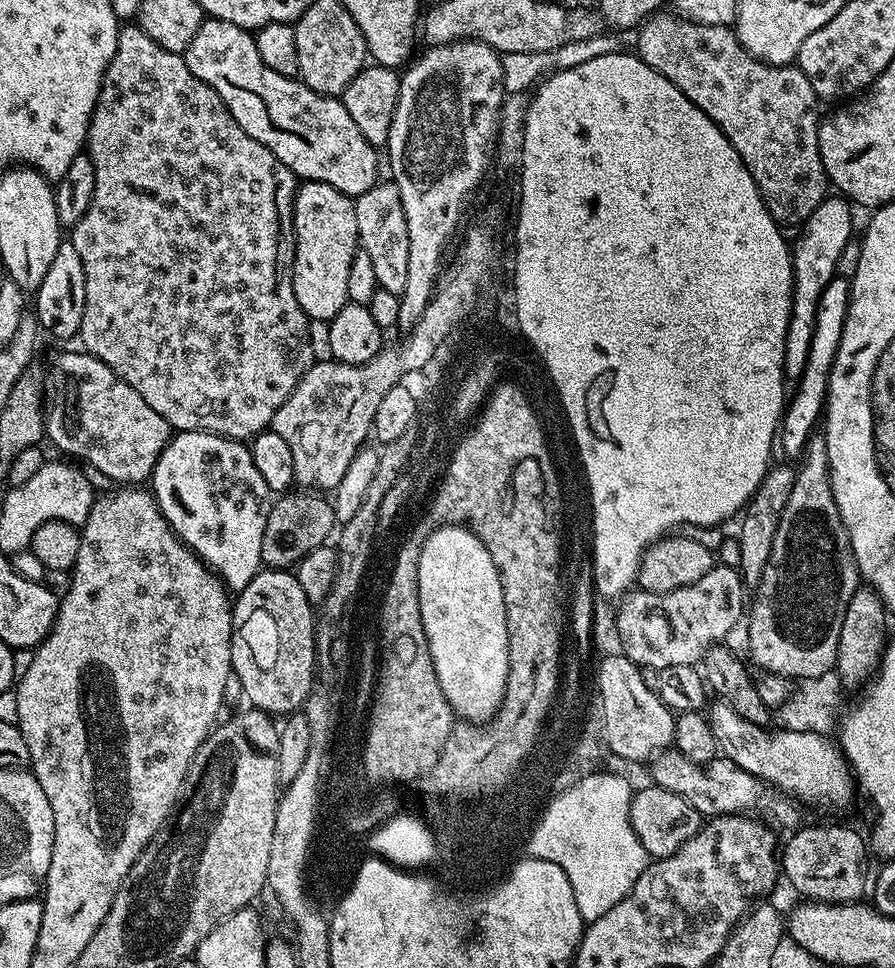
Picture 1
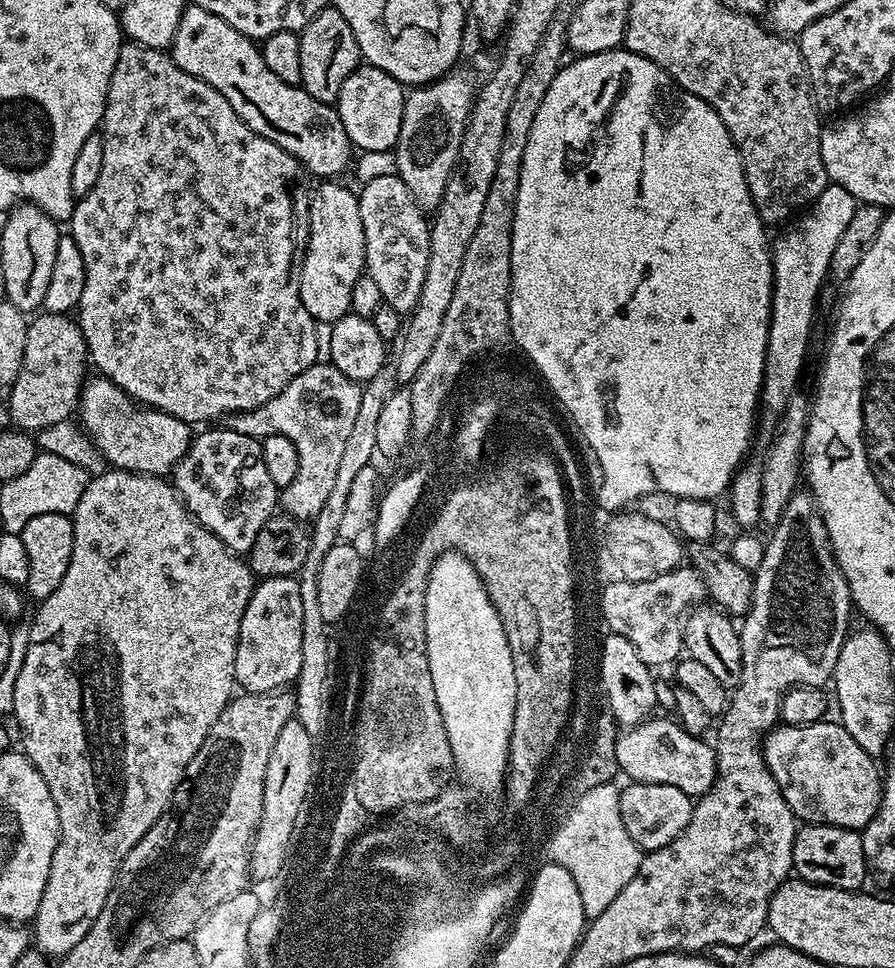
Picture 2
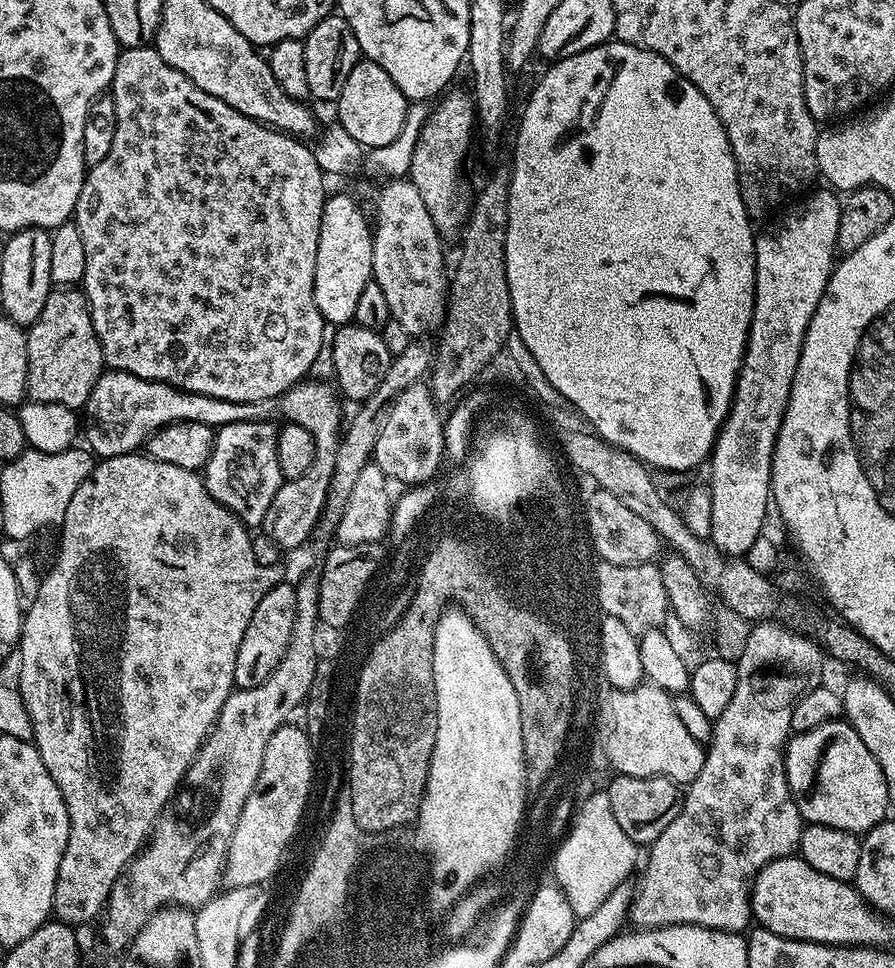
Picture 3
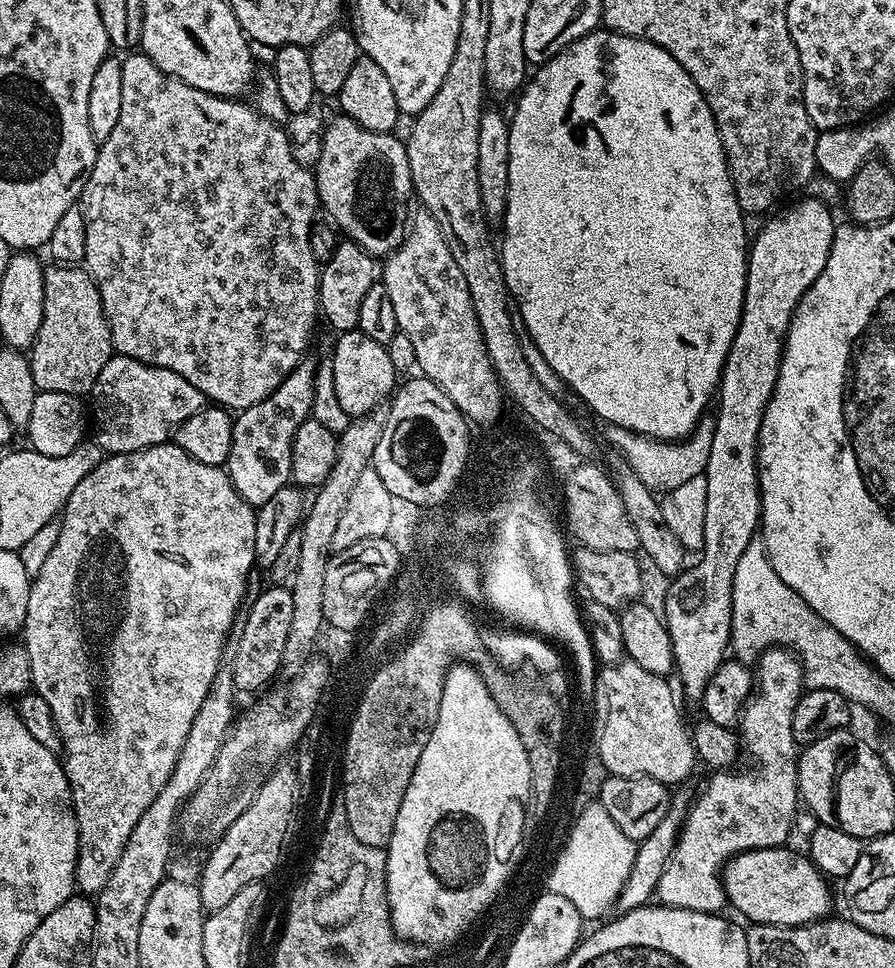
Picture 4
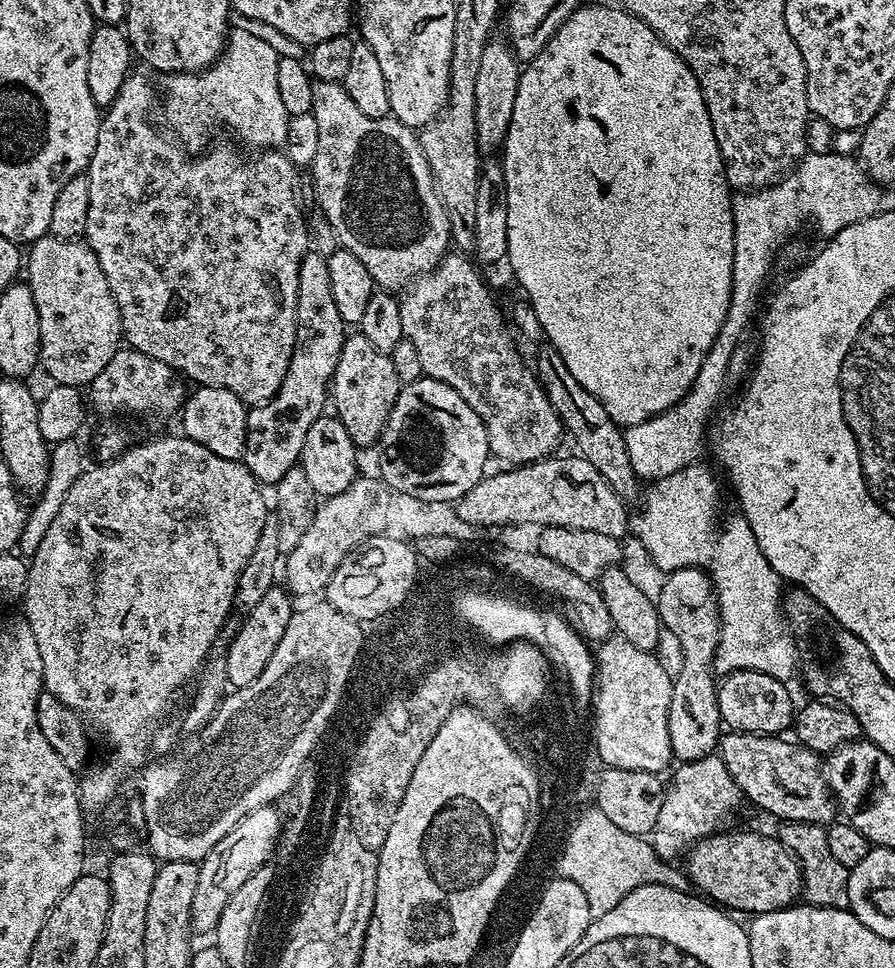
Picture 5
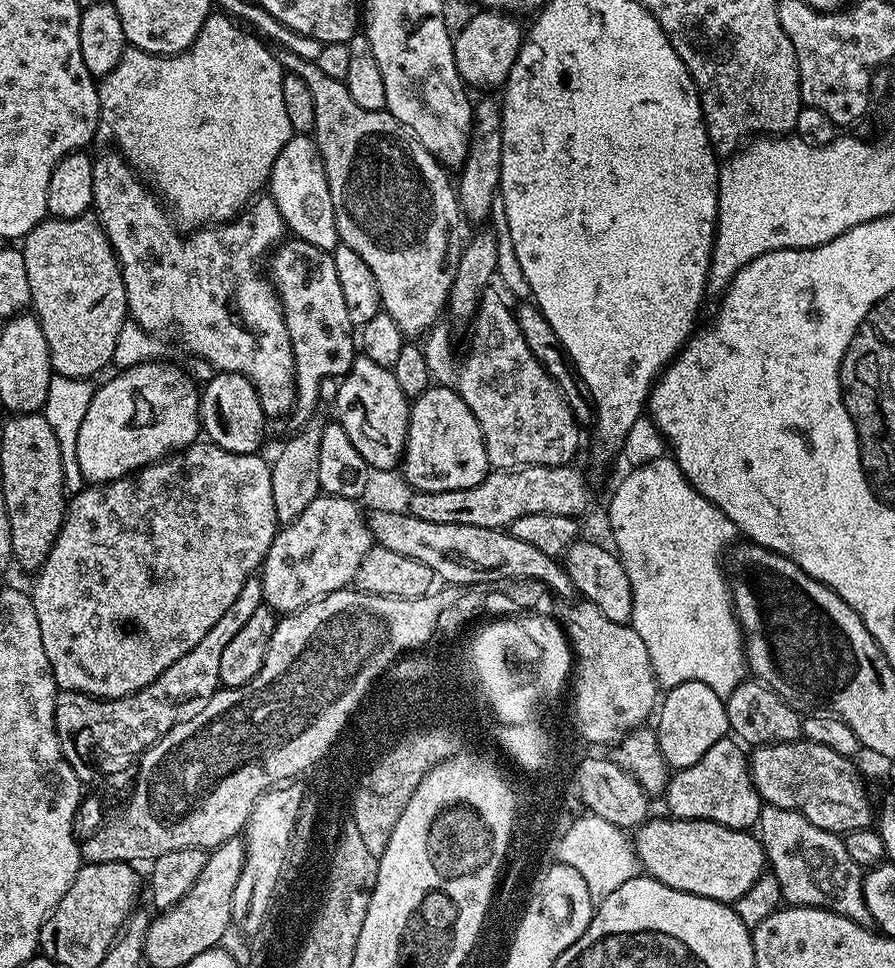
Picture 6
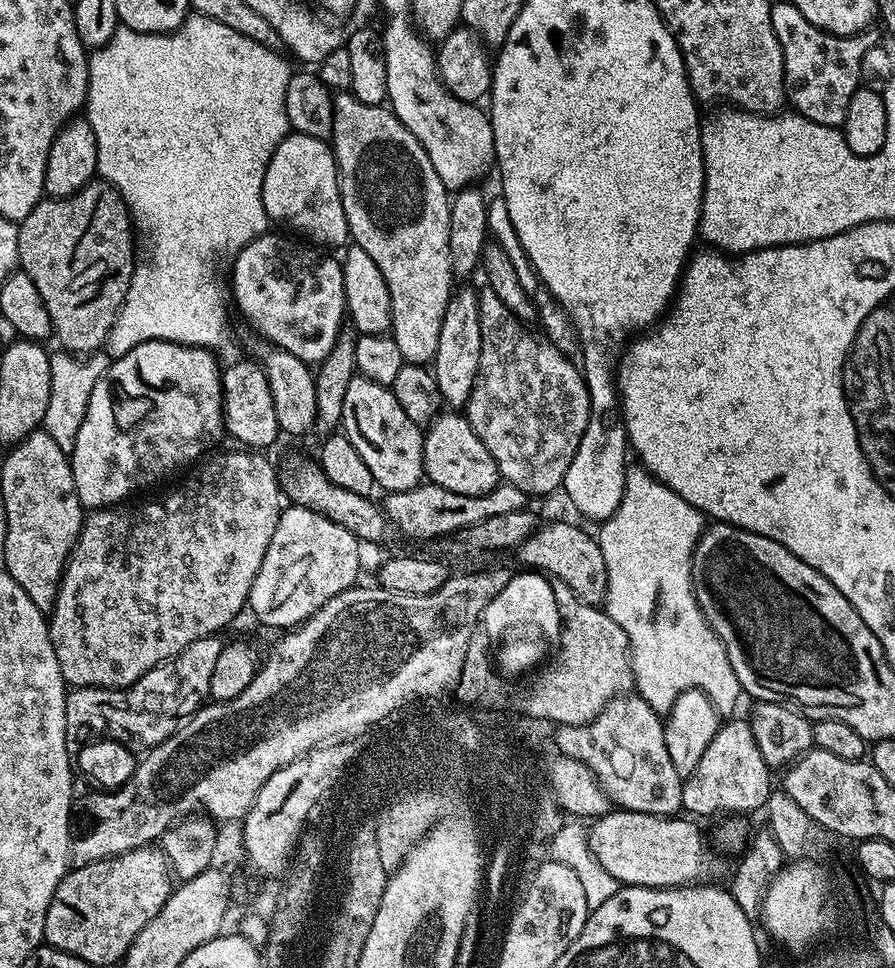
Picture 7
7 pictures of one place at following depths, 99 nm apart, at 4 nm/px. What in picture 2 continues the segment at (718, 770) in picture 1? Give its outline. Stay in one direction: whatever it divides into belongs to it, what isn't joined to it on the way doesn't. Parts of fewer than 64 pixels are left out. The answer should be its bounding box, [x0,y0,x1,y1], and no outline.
[616,718,716,798]

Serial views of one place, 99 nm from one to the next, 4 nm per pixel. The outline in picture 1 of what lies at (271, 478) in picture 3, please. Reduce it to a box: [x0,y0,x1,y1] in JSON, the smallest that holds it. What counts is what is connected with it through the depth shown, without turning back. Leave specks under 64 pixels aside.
[150,432,274,594]

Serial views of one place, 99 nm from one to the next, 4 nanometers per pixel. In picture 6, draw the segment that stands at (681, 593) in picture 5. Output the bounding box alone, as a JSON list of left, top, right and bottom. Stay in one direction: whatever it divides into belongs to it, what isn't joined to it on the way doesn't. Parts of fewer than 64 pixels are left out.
[654,682,730,770]

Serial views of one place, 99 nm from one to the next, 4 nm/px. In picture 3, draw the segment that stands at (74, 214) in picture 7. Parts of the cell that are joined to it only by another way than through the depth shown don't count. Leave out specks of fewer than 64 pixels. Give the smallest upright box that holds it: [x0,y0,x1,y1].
[27,287,106,410]

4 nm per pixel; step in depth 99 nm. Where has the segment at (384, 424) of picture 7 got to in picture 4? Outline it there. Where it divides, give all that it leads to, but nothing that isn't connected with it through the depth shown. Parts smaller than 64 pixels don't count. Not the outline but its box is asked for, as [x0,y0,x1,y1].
[332,330,398,417]

